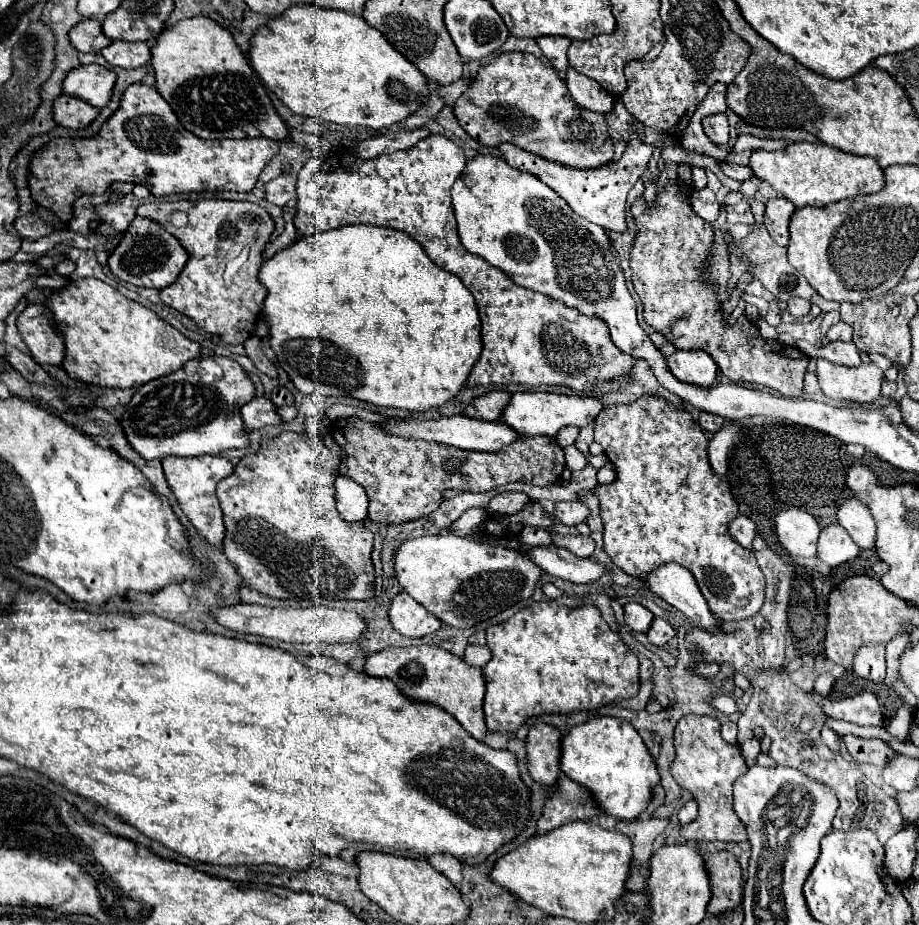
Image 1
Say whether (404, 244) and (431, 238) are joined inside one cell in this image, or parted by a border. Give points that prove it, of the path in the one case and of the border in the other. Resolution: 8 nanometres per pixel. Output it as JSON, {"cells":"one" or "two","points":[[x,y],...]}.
{"cells":"two","points":[[370,225],[387,227],[408,233],[410,237],[413,237],[422,245],[424,251],[432,258],[432,261],[436,262],[436,265],[451,273]]}

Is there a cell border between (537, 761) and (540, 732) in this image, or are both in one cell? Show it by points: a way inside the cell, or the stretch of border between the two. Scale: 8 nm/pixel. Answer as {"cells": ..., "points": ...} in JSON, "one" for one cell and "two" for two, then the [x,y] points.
{"cells":"one","points":[[532,746]]}

